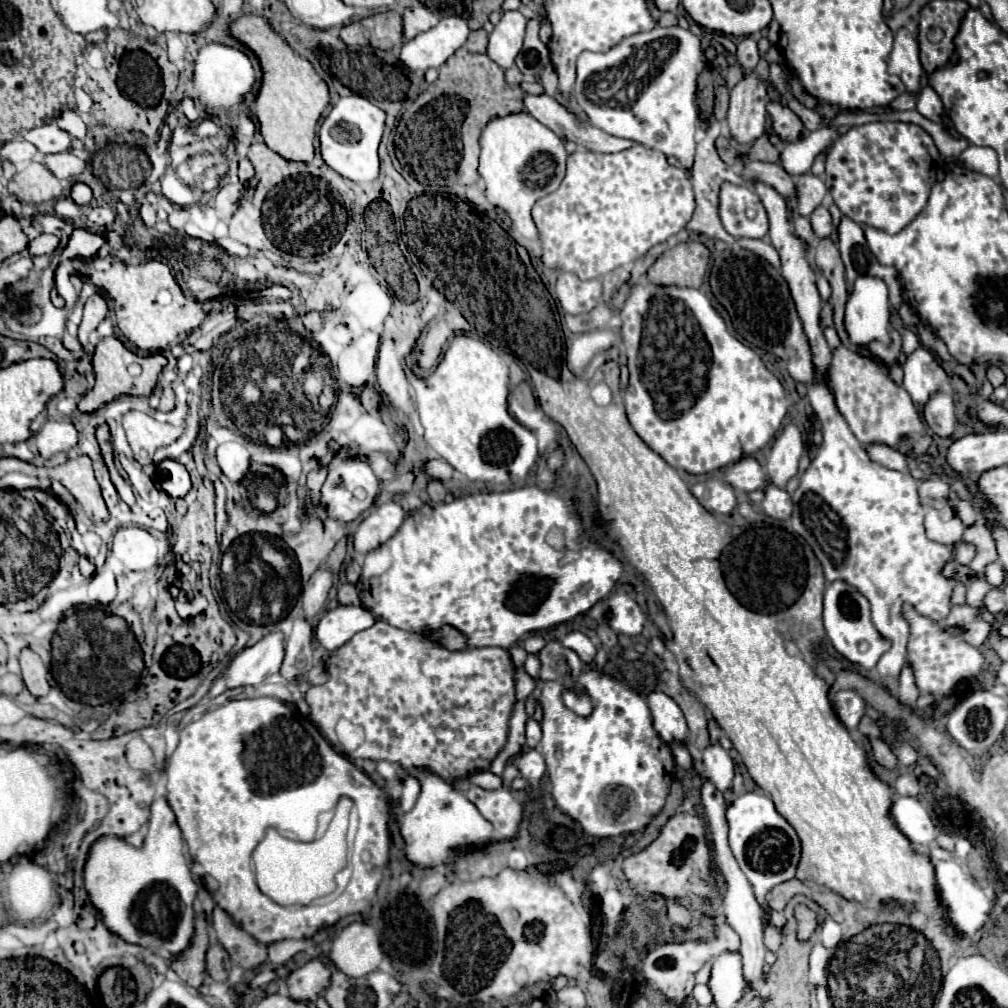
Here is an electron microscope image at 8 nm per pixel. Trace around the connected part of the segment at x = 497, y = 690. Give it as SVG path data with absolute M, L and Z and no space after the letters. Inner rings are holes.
M378 620L372 628L358 632L352 640L348 640L342 648L332 652L332 662L326 662L326 672L328 672L328 682L322 686L312 686L306 692L306 702L310 708L309 719L319 729L326 740L338 748L338 740L336 740L336 722L340 720L340 716L362 724L366 730L366 740L364 744L360 744L354 752L348 752L350 760L388 760L390 764L394 764L396 768L424 768L428 772L438 774L442 780L452 782L456 778L468 778L470 774L474 774L474 770L478 772L486 772L490 770L492 760L496 758L496 754L502 750L502 746L506 744L506 736L508 736L508 718L514 706L514 666L510 660L510 654L502 648L468 648L468 650L460 650L460 652L450 652L444 646L438 648L438 644L422 644L422 640L414 640L412 632L404 632L400 628L390 626L384 620Z

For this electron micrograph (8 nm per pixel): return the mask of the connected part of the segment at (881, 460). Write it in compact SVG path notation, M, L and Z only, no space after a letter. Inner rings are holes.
M868 444L866 450L870 452L870 458L890 470L898 470L898 472L904 472L908 468L908 460L900 454L900 452L894 452L894 448L886 448L884 444Z

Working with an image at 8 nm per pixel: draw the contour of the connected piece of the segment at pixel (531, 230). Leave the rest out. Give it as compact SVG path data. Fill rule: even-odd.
M528 112L494 118L480 136L482 156L478 172L486 182L486 198L490 204L508 212L516 230L528 240L540 240L540 232L532 220L532 206L538 198L554 192L566 174L564 142L546 126L538 124Z

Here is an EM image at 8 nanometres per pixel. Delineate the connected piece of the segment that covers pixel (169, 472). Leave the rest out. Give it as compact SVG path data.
M166 460L164 466L166 466L166 474L160 482L162 484L160 488L170 498L184 498L188 492L182 490L182 488L186 488L186 484L190 482L190 474L186 472L184 466L180 466L178 462L172 462L172 460Z

